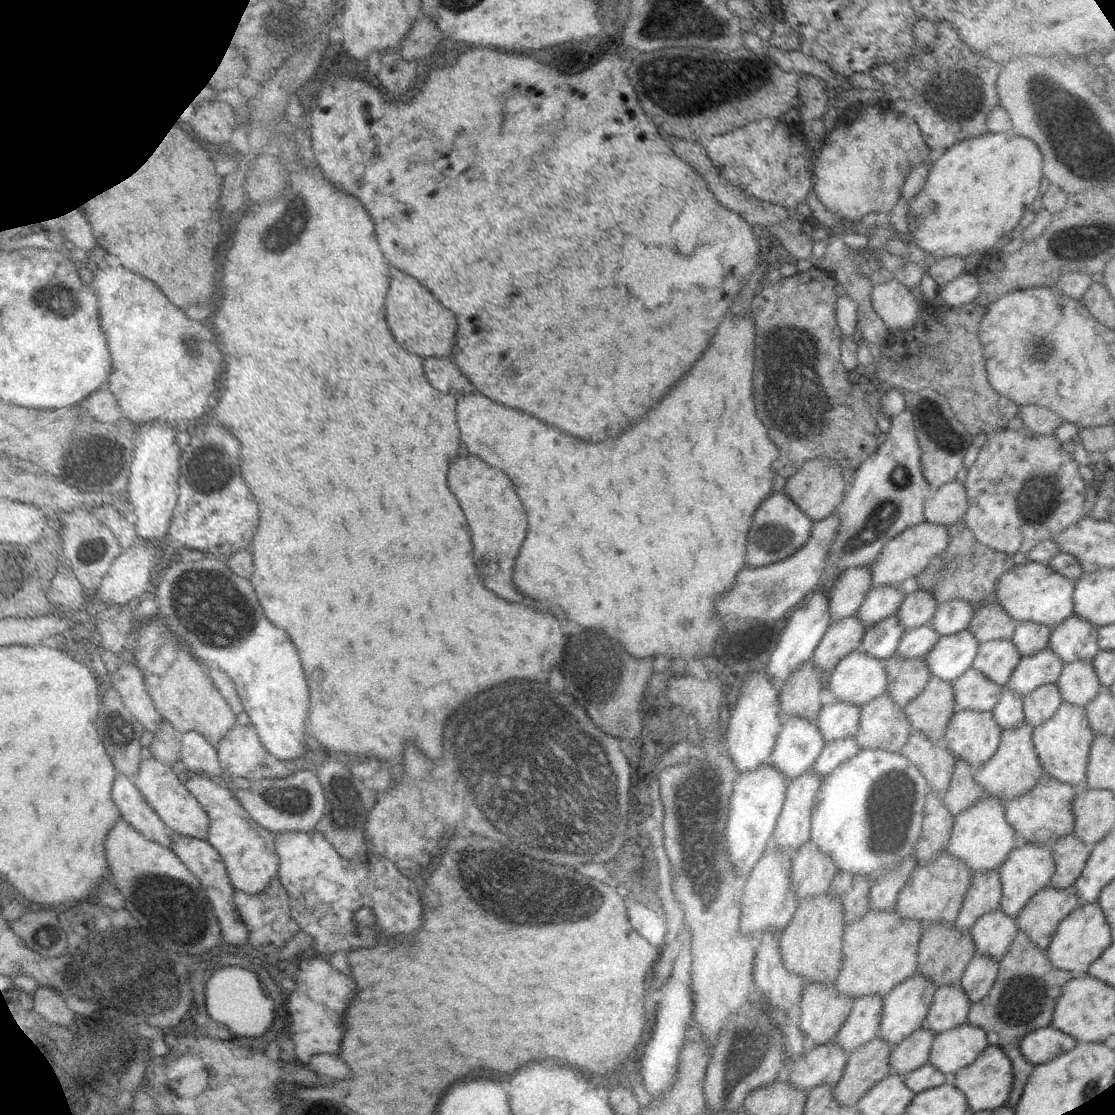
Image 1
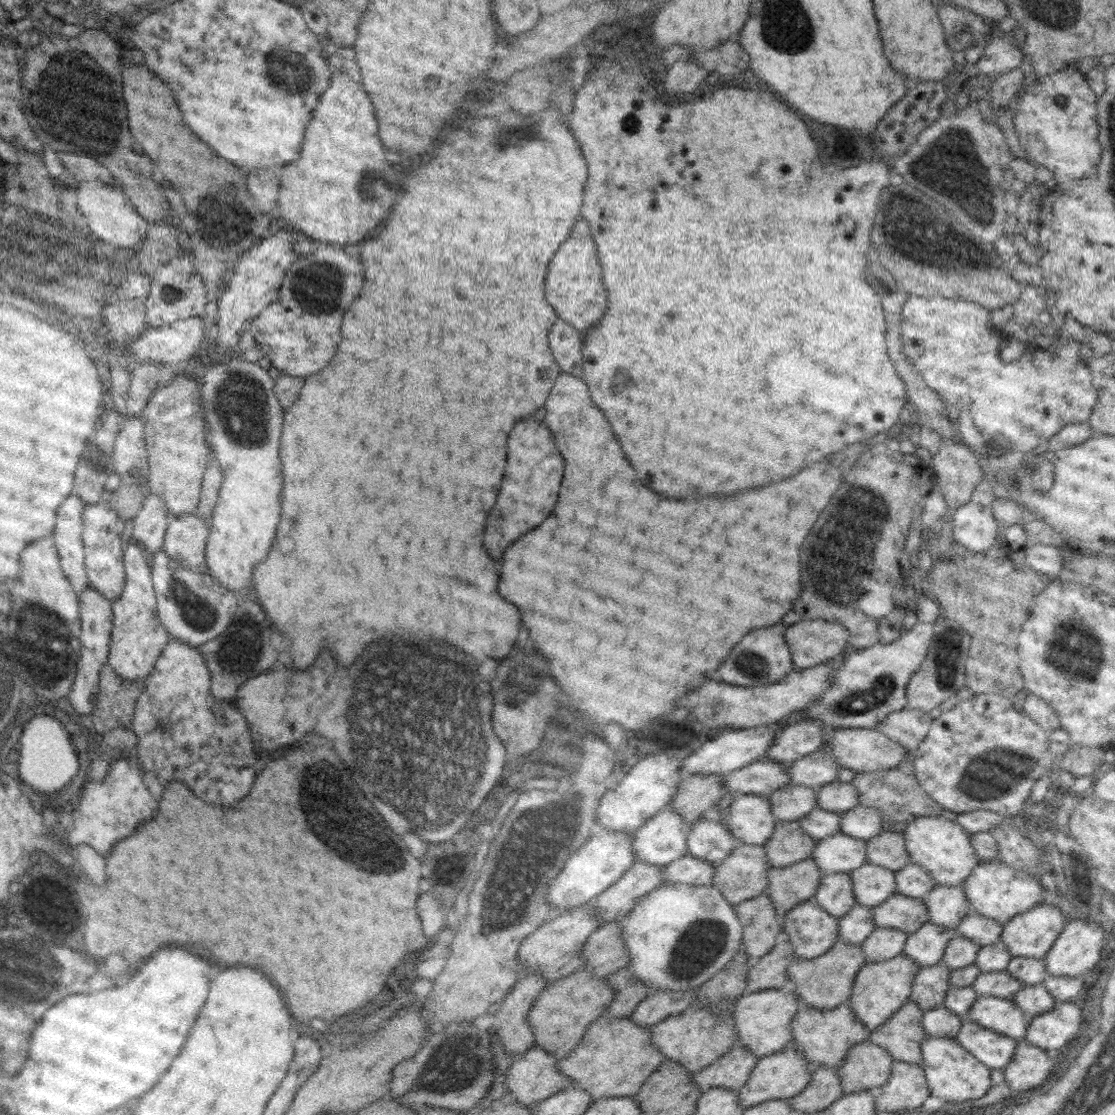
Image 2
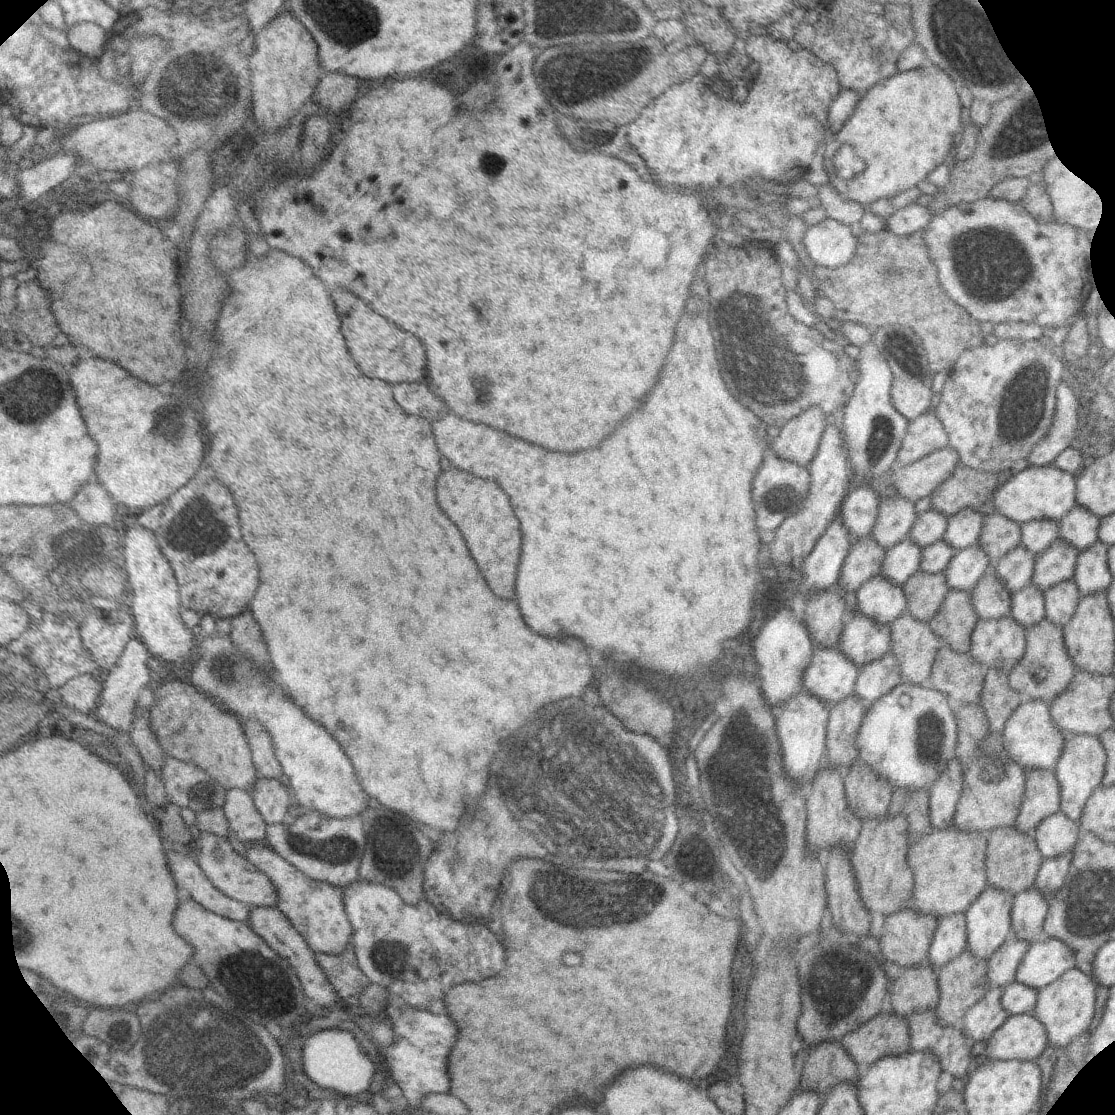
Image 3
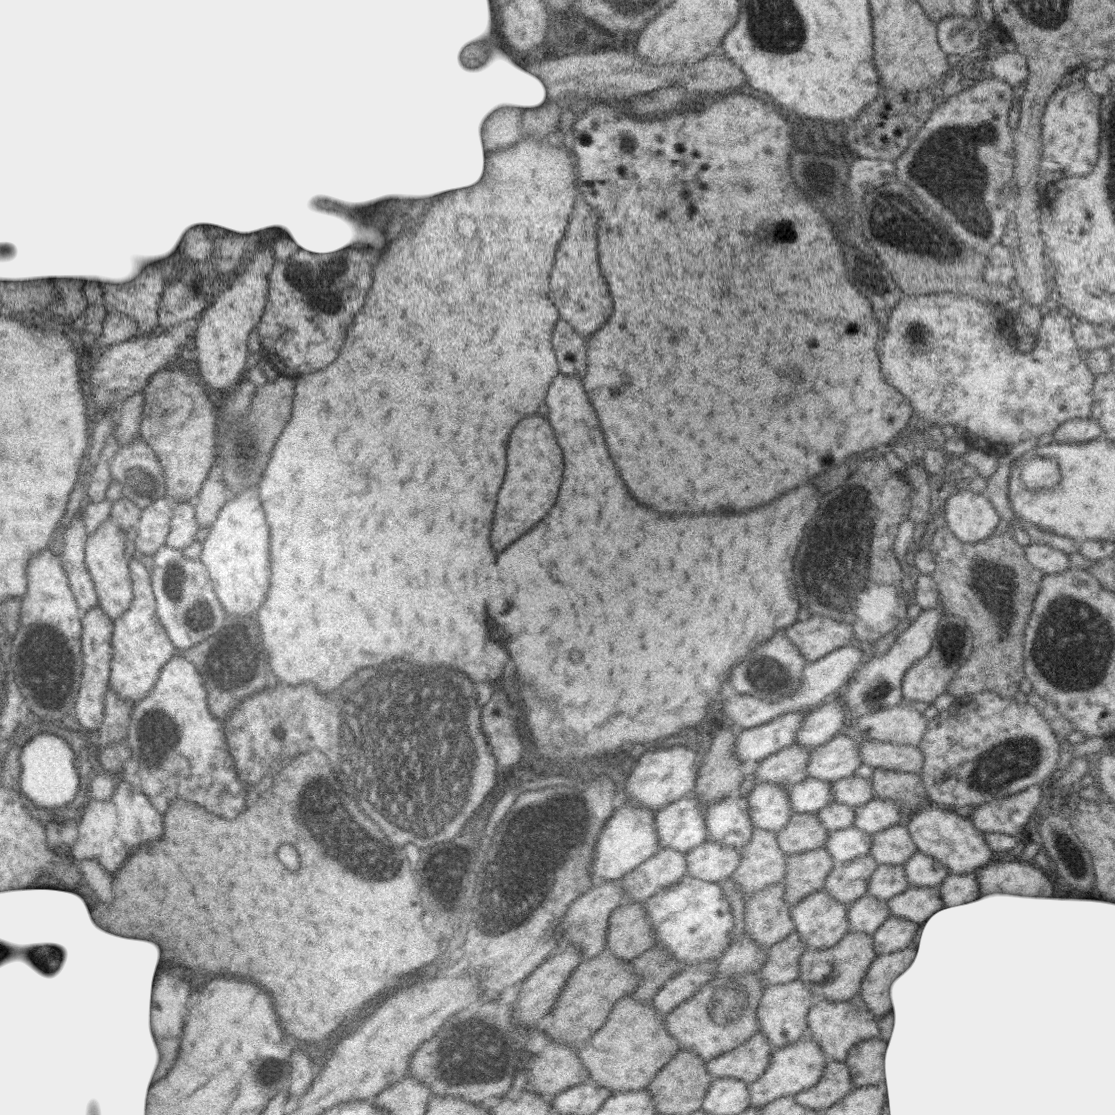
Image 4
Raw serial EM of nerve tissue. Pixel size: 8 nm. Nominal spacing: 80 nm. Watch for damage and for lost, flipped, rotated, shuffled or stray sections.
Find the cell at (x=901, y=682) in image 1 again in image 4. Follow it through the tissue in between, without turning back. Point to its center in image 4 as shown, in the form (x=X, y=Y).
(x=804, y=833)

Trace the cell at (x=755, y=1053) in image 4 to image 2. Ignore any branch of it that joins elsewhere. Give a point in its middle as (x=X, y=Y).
(x=732, y=1072)

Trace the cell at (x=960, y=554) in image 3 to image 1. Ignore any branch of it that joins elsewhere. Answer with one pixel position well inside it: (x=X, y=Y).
(x=951, y=656)

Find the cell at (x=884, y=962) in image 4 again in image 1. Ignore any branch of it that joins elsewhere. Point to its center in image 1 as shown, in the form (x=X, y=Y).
(x=1062, y=744)

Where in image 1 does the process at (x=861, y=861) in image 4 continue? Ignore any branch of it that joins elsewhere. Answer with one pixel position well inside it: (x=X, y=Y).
(x=973, y=691)

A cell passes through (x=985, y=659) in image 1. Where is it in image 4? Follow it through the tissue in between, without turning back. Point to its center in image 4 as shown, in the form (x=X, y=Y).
(x=886, y=882)

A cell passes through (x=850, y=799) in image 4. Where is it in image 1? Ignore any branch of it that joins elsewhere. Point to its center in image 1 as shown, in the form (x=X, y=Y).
(x=918, y=607)

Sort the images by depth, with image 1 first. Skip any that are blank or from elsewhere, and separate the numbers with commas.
1, 2, 3, 4

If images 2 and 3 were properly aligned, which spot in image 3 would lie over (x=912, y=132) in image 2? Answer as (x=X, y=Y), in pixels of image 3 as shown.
(x=516, y=5)

